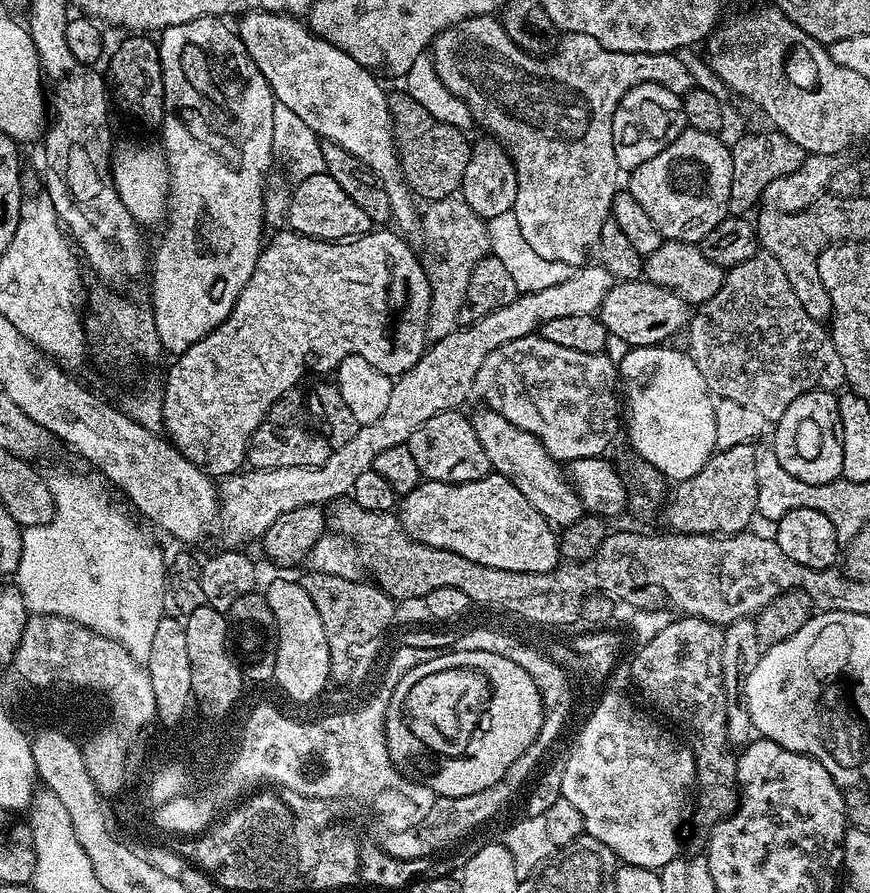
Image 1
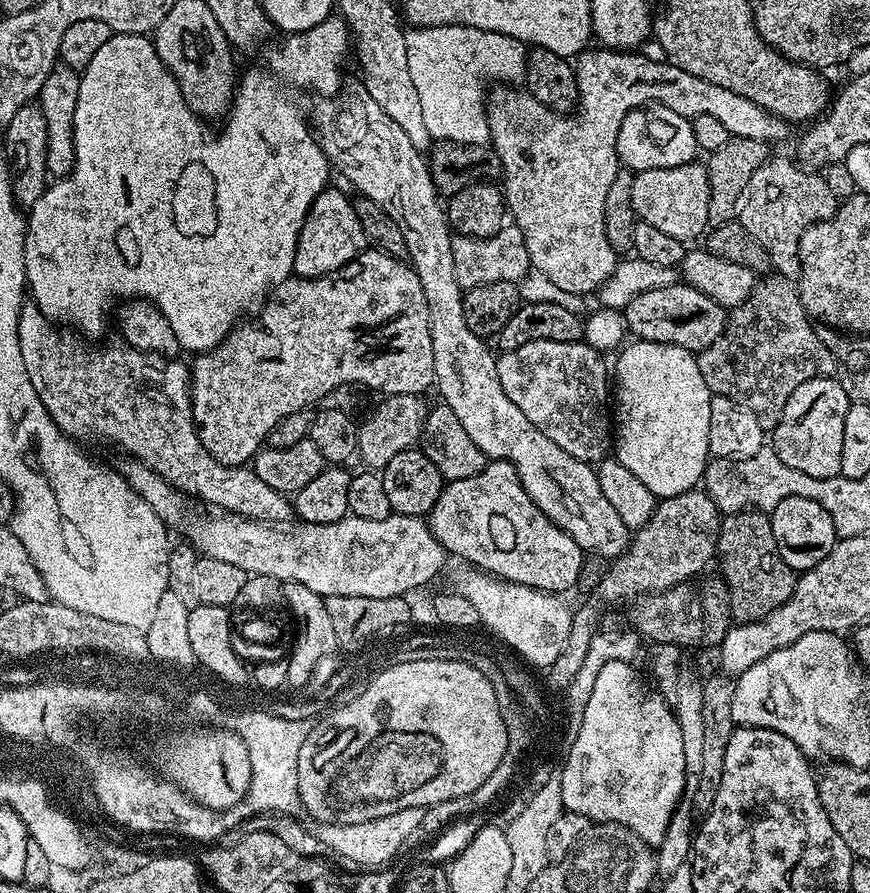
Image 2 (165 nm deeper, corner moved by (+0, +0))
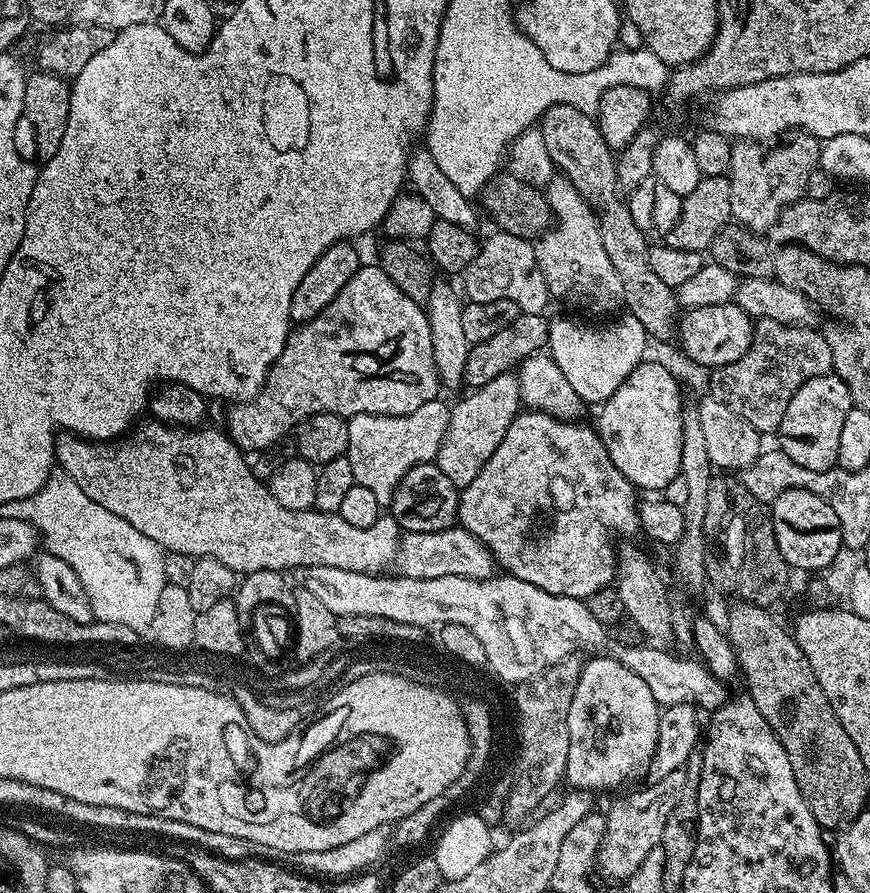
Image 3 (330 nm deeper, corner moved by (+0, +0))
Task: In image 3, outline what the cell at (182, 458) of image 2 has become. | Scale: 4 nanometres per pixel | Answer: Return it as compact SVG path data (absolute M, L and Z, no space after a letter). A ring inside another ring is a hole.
M151 423L137 427L127 438L115 442L89 442L76 434L57 435L56 464L82 486L86 498L98 502L98 506L106 506L110 514L118 514L118 518L130 522L134 530L146 534L146 538L168 552L181 552L193 558L218 558L218 562L226 562L237 574L258 570L287 573L288 568L299 570L319 564L380 574L391 560L393 563L397 559L402 529L392 515L381 514L374 526L359 528L331 512L286 510L270 494L267 483L251 473L245 453L227 431Z

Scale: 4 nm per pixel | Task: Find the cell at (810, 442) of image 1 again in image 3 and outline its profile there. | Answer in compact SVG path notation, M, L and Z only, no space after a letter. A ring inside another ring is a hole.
M838 375L810 378L810 382L803 384L798 394L790 398L790 406L786 406L786 414L782 414L778 433L779 451L786 453L795 464L806 470L826 471L837 467L838 437L842 435L846 414L850 414L852 407L850 390Z

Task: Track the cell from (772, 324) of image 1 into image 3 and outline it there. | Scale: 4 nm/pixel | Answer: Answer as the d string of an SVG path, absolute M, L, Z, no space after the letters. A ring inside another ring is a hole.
M757 320L752 330L752 341L746 350L746 354L742 354L742 358L738 358L738 362L730 362L726 366L718 366L711 369L708 380L707 391L715 400L722 402L722 406L730 406L730 410L734 410L734 414L738 414L738 418L746 418L746 422L750 422L750 426L754 426L754 430L758 430L761 434L779 433L780 423L782 422L782 414L786 414L786 406L790 406L790 398L794 398L794 394L798 394L798 390L806 382L810 382L810 378L818 378L819 376L829 375L833 371L832 358L830 354L830 346L828 345L827 335L818 333L812 329L812 326L801 326L799 324L783 324L777 320Z

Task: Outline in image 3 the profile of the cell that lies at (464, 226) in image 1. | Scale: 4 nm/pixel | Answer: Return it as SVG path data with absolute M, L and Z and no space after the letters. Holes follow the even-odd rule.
M499 230L493 233L488 241L480 244L480 252L474 258L474 262L470 262L470 266L466 266L463 270L463 295L471 302L509 300L526 314L543 313L544 307L550 304L550 297L546 278L538 266L535 243Z

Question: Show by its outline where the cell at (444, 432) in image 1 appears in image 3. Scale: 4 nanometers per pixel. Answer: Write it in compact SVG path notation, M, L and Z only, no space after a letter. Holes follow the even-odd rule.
M515 371L498 374L498 378L470 392L465 400L451 405L446 434L434 461L438 470L442 470L442 474L446 474L446 478L450 478L458 490L470 486L470 482L482 474L482 466L490 462L490 454L498 450L506 430L522 411L520 377Z

